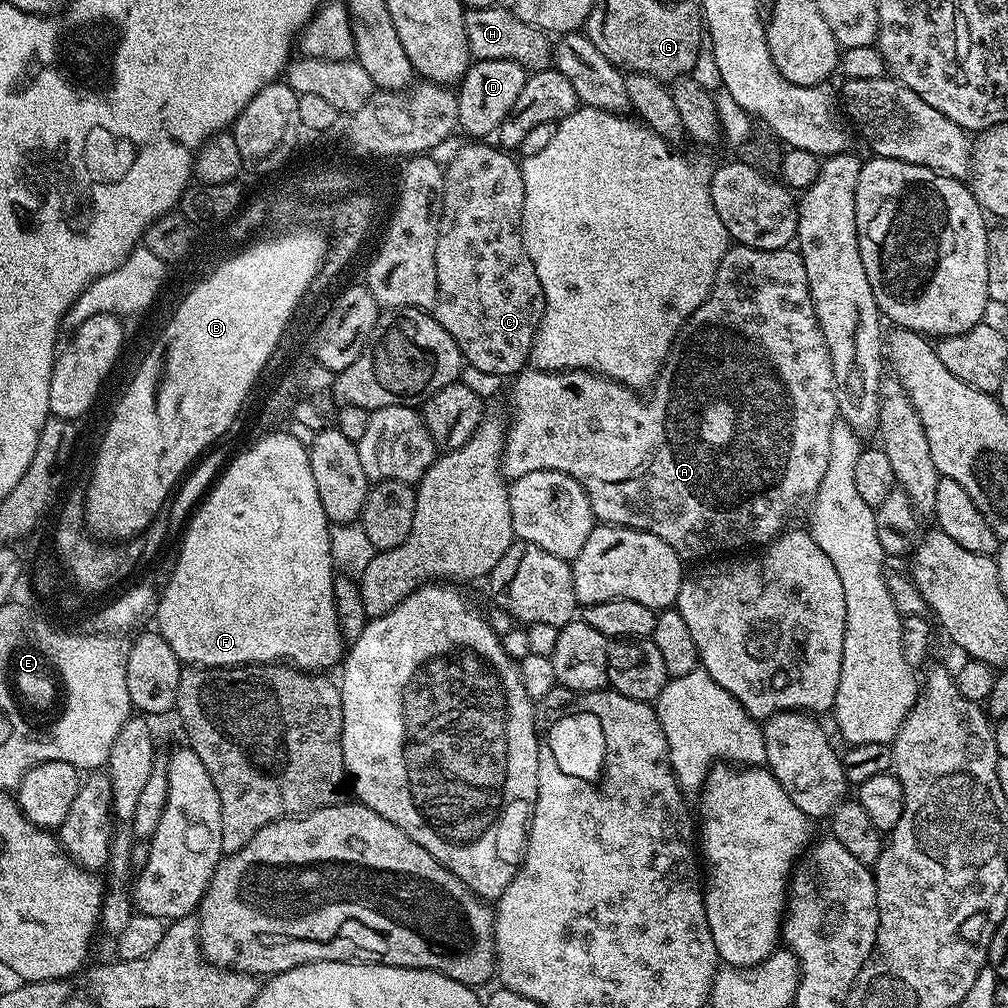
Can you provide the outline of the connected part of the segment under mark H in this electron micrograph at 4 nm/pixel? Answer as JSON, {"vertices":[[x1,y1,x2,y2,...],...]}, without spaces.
{"vertices":[[507,7,469,8,464,13,464,25,473,61,509,60,518,62,525,70,543,70,553,63,554,44,549,33,522,22]]}

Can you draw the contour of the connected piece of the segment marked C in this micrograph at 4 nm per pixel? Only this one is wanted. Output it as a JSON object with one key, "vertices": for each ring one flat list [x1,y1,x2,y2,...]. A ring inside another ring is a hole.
{"vertices":[[468,142,465,148,457,150,456,157,444,168,444,203,440,205,440,229,436,239,436,307,434,315,436,321,442,326,442,330,446,330,446,334,450,334,450,338,454,338,463,363,467,367,477,368,486,374,494,374,501,378,512,378,525,371,526,365,529,363,532,343,544,317,544,291,542,282,538,282,534,262,530,262,530,254,526,254,522,234,522,206,524,205,522,167,515,155,509,154,495,143,492,143,493,145,488,143,492,142]]}

